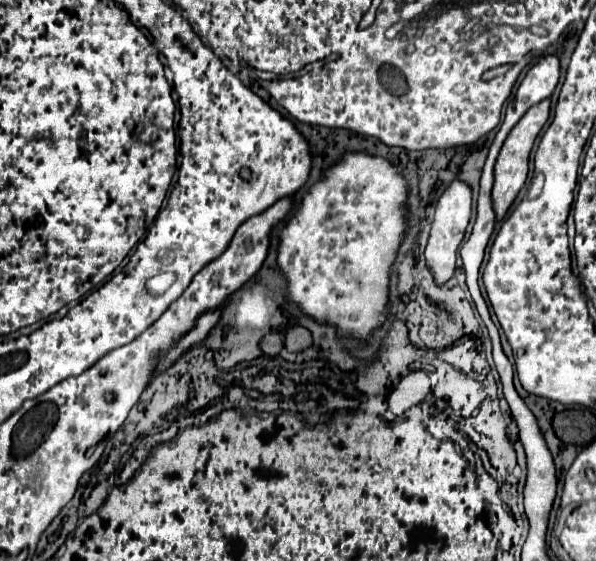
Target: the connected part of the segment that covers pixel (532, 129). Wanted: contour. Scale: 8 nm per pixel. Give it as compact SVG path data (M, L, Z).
M551 98L531 106L525 112L525 116L517 122L517 126L509 132L509 136L507 136L507 140L505 140L501 152L499 152L499 158L497 158L497 164L495 164L495 186L493 186L493 208L497 212L497 220L501 220L507 214L507 208L513 204L517 192L521 190L521 186L527 180L529 154L531 154L531 148L533 148L537 134L541 132L541 128L545 126L545 122L549 118L549 106L551 106Z

